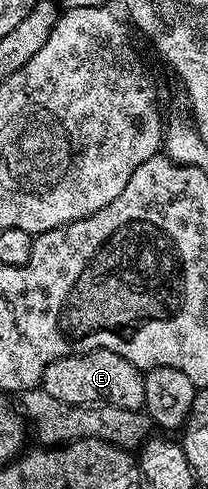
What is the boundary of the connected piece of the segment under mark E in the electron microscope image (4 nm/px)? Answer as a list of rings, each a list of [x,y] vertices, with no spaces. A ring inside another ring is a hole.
[[[88,351],[85,355],[68,355],[52,363],[41,379],[41,387],[51,397],[64,403],[108,405],[139,411],[145,405],[145,377],[127,357],[110,351]]]

